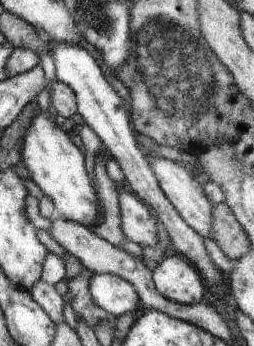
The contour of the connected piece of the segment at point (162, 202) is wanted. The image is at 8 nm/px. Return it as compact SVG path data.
M50 43L50 45L50 54L56 68L56 79L72 89L76 98L77 113L82 116L82 122L87 123L90 129L98 135L103 143L103 151L119 163L132 192L156 213L156 217L162 221L168 231L170 241L176 247L177 253L183 255L198 270L206 289L209 288L219 294L221 298L229 294L223 288L224 281L219 272L220 269L210 259L210 255L204 247L203 238L178 215L174 205L164 195L154 172L150 169L148 157L142 154L136 144L136 134L134 135L131 117L126 111L122 97L116 93L116 89L102 75L94 57L78 45L66 45L66 43Z

